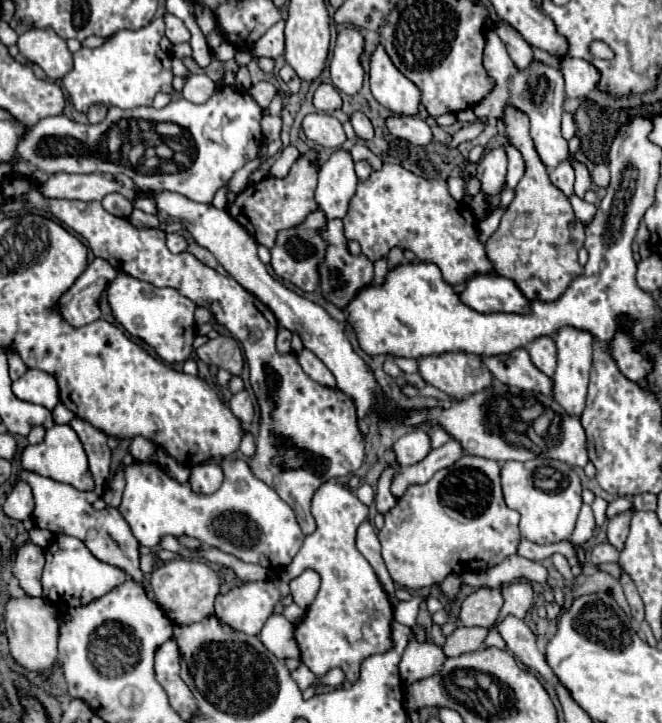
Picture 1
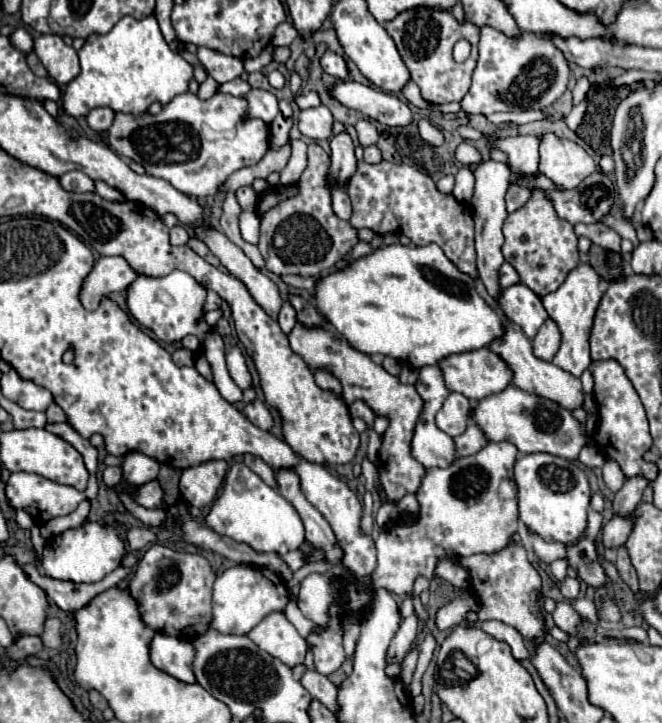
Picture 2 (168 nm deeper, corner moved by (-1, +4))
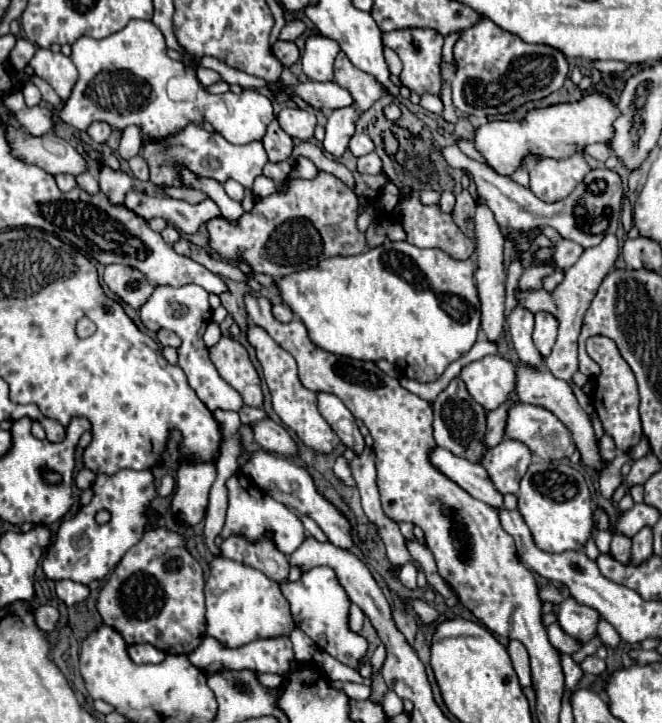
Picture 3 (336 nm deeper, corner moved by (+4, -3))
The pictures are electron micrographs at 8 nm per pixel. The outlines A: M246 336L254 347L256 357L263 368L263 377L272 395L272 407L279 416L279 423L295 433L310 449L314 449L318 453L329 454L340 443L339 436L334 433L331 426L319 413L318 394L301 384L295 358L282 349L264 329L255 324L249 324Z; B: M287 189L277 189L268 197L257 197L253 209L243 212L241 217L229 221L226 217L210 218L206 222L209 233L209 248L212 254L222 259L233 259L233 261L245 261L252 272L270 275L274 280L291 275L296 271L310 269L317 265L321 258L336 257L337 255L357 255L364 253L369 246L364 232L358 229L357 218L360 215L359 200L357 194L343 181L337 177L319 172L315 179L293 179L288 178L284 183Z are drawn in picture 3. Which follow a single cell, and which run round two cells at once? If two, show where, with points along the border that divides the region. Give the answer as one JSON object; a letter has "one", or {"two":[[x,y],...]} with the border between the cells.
{"A":"one","B":"one"}

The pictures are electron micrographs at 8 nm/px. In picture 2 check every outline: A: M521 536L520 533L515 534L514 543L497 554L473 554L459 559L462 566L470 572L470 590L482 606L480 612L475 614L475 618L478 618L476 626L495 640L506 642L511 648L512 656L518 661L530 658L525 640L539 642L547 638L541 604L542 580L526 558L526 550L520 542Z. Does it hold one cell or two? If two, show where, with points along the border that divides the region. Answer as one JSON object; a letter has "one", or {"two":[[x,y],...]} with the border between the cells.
{"A":{"two":[[477,625],[489,619],[503,621],[511,625],[525,639]]}}

